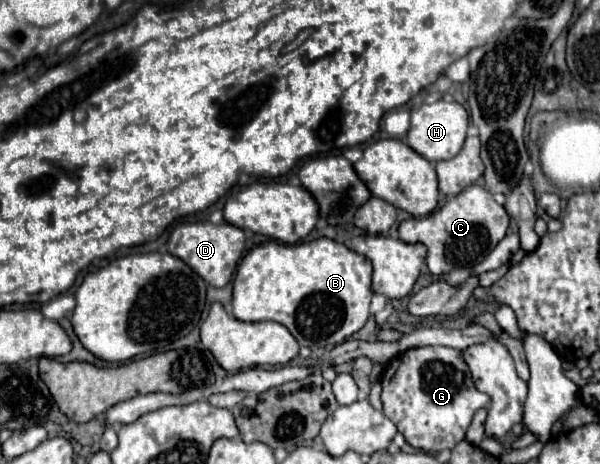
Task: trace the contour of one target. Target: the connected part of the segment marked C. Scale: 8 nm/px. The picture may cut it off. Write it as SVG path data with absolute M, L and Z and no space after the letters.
M470 185L462 193L448 197L446 205L426 217L412 217L400 223L398 233L406 243L424 243L428 249L426 265L430 273L444 275L456 267L476 267L506 235L510 217L506 209L494 201L492 193L480 185Z

